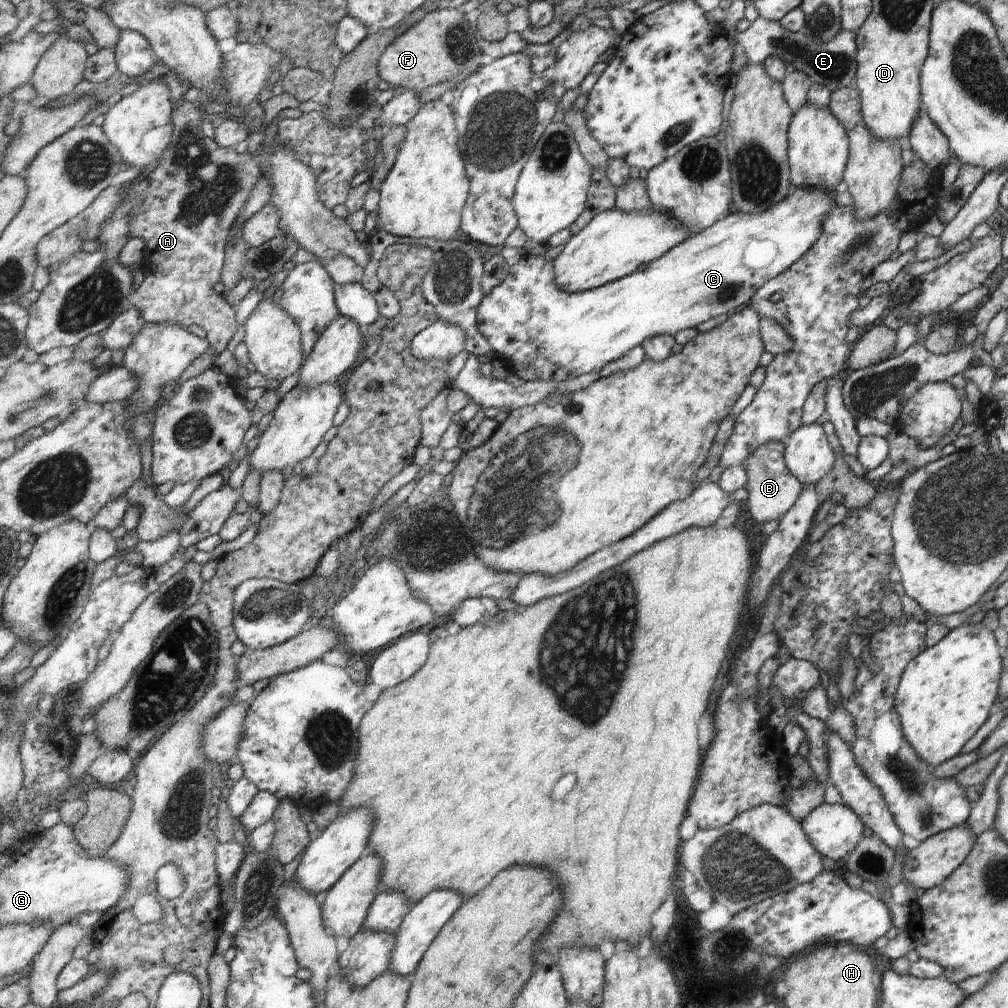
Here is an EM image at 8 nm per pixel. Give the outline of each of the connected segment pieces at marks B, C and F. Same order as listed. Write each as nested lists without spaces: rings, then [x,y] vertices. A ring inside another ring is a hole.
[[[769,441],[755,447],[752,454],[739,464],[746,474],[746,481],[743,485],[747,492],[744,512],[758,523],[764,524],[769,520],[779,520],[780,516],[792,507],[803,489],[803,485],[787,470],[783,451],[784,445],[779,441]]]
[[[843,182],[829,192],[825,192],[824,189],[820,187],[808,189],[807,187],[790,186],[788,194],[784,199],[779,203],[767,207],[764,211],[747,214],[734,210],[728,215],[717,219],[711,227],[704,228],[703,231],[691,235],[685,242],[672,248],[665,256],[652,262],[642,272],[635,271],[633,274],[623,277],[621,280],[616,280],[605,286],[583,292],[567,292],[557,284],[556,276],[554,276],[554,259],[548,260],[544,258],[543,255],[525,253],[520,261],[509,266],[508,275],[505,280],[496,287],[493,287],[484,296],[478,310],[477,324],[479,330],[489,339],[495,356],[505,363],[511,373],[516,374],[525,381],[566,381],[577,377],[581,378],[590,372],[595,372],[595,370],[603,368],[606,364],[612,363],[614,360],[620,359],[621,356],[627,355],[632,348],[642,346],[647,338],[661,335],[675,336],[682,330],[696,328],[698,324],[701,324],[708,318],[717,315],[729,315],[731,312],[741,309],[743,306],[748,306],[753,293],[758,288],[761,288],[762,284],[765,284],[768,280],[771,280],[771,278],[783,272],[790,264],[793,264],[798,258],[801,258],[808,248],[812,247],[813,242],[817,240],[817,237],[822,231],[822,222],[828,215],[829,210],[833,207],[837,207],[834,201],[835,196],[844,191],[846,191],[846,189]]]
[[[437,9],[431,12],[385,49],[378,67],[382,80],[387,81],[393,87],[402,86],[407,91],[419,92],[441,83],[453,83],[456,87],[465,81],[468,76],[483,66],[481,64],[483,54],[479,48],[479,40],[468,20],[469,16],[457,9]]]

